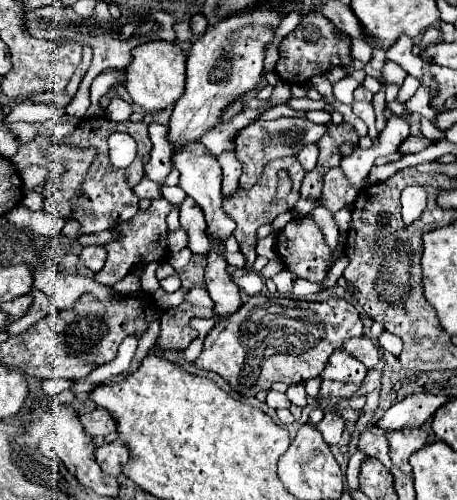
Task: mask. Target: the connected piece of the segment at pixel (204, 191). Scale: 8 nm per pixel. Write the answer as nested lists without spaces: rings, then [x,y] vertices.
[[[198,141],[184,145],[180,151],[172,151],[172,165],[178,169],[180,173],[180,187],[186,191],[186,195],[190,195],[192,199],[196,199],[196,203],[202,207],[204,215],[206,215],[206,223],[208,223],[208,231],[212,237],[212,245],[222,249],[222,243],[218,243],[216,239],[226,239],[232,235],[234,231],[234,221],[222,211],[222,193],[220,193],[220,185],[222,185],[222,169],[218,159],[212,153],[206,153],[206,147]]]

